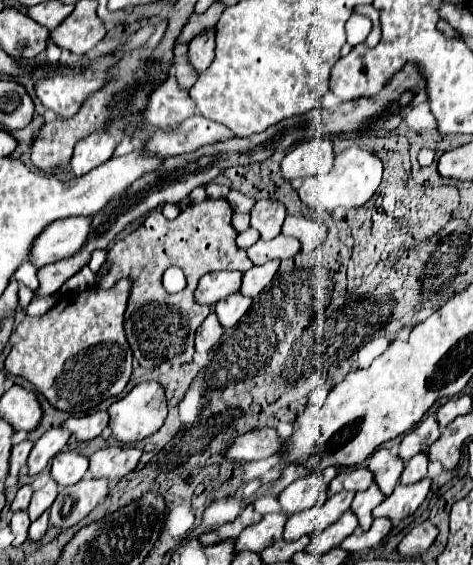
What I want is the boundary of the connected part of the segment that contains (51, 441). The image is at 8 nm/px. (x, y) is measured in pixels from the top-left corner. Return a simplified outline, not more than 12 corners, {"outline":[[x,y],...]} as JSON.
{"outline":[[63,426],[45,432],[29,454],[29,476],[39,474],[71,436]]}

